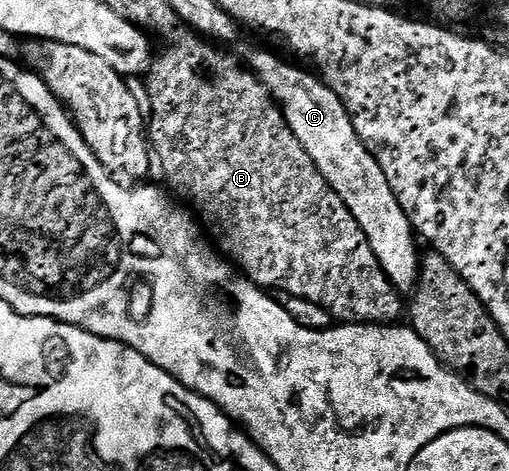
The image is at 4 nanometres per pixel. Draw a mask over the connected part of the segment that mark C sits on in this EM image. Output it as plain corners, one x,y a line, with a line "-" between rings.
262,49
250,50
242,61
267,87
268,93
284,112
290,131
294,131
298,143
302,143
306,155
314,159
314,167
318,167
326,183
330,183
338,199
346,203
390,283
401,294
411,294
420,274
421,254
416,253
417,238
406,211
402,211
394,191
390,191
390,183
386,183
382,167
378,167
374,155
370,155
362,139
358,139
358,131
354,131
354,123
342,99
338,99
338,95
334,95
332,88
318,79
315,72
307,73
296,65
287,65

